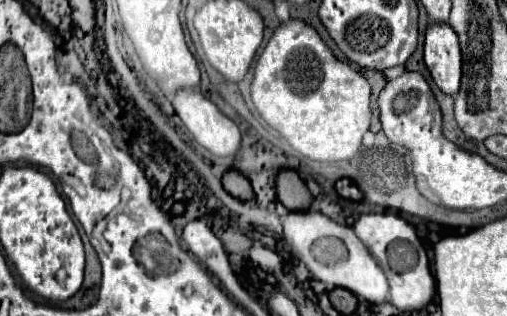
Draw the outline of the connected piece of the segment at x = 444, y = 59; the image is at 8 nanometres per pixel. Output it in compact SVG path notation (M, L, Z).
M442 23L442 27L438 25L430 25L426 31L426 43L424 43L424 63L434 79L434 83L446 93L446 95L454 95L460 89L460 79L462 79L462 57L460 57L460 45L458 45L458 37L454 33L452 27L448 27L448 23Z

